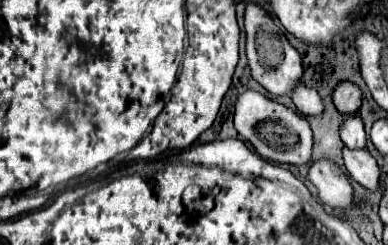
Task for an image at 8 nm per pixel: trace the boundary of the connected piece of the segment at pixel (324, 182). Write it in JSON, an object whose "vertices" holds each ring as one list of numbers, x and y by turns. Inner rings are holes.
{"vertices":[[328,159,312,161,308,179,318,189,320,203,342,211,348,211,350,207,354,207,354,189,346,173,334,161,328,161]]}

